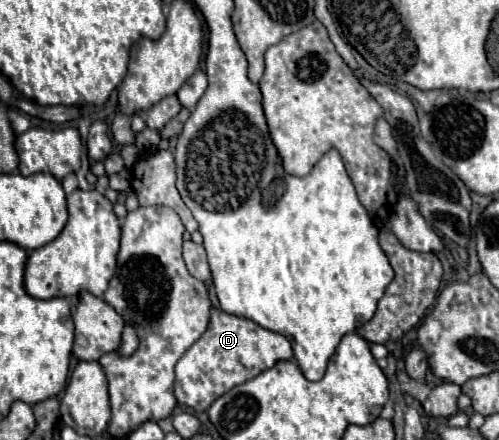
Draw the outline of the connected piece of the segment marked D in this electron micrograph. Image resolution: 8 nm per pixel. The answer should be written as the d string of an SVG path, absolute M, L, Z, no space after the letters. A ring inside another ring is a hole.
M212 308L206 332L176 364L176 400L184 406L190 406L194 412L206 412L216 398L220 398L234 386L244 384L246 380L272 368L276 362L290 358L292 346L282 334L266 330L248 318L232 316L224 310Z

